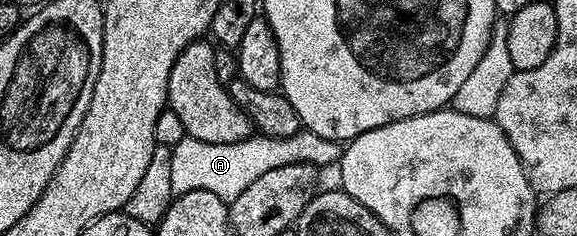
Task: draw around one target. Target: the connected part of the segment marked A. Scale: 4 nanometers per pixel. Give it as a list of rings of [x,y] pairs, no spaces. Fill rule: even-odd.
[[[301,128],[299,133],[289,137],[266,137],[253,135],[238,143],[202,143],[202,139],[185,136],[182,143],[172,148],[170,155],[170,187],[173,194],[190,191],[210,191],[218,199],[231,203],[259,179],[266,171],[275,171],[287,165],[335,166],[341,158],[342,145],[339,141],[322,139],[309,129]]]

